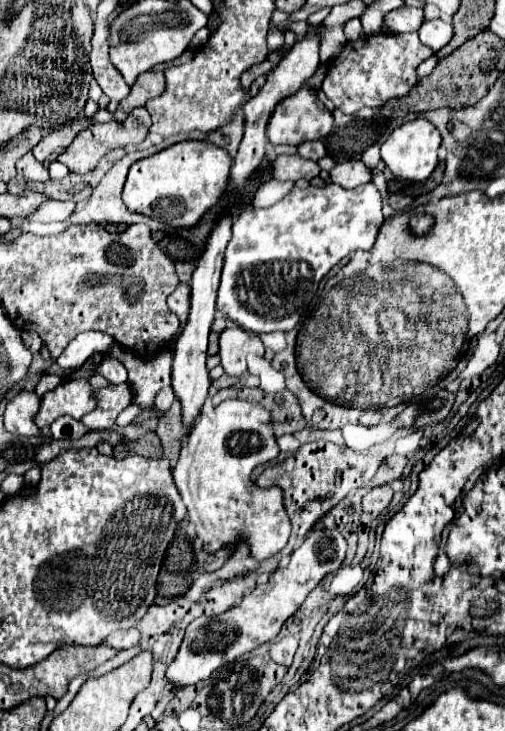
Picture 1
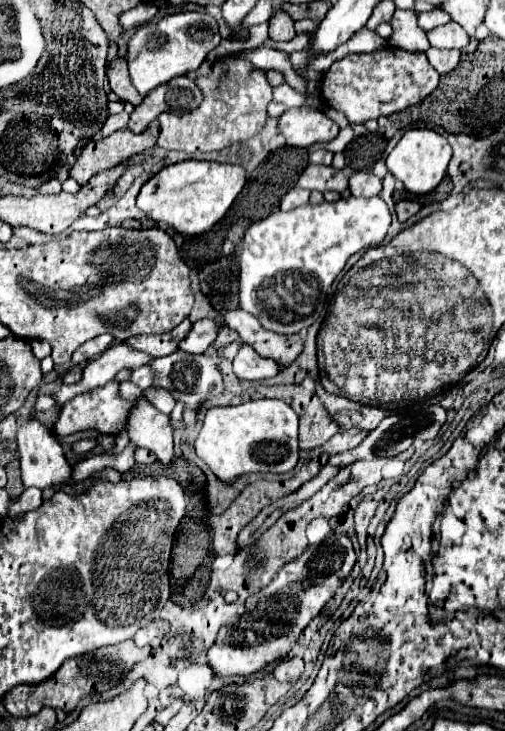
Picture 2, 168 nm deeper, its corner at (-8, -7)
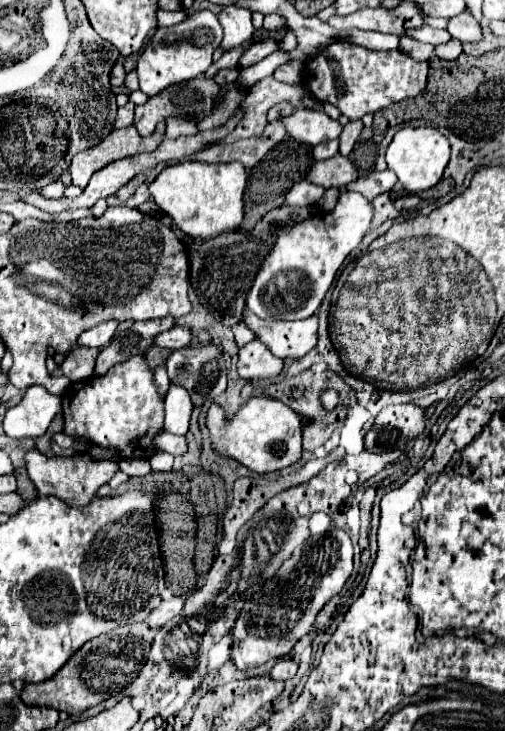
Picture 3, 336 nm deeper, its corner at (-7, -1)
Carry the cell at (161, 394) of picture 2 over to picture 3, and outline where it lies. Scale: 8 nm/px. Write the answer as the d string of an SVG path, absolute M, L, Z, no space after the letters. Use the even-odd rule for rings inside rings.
M156 366L156 386L160 388L160 392L162 392L162 396L166 394L166 390L168 390L168 386L170 386L170 380L168 380L168 372L166 372L166 368L164 366Z

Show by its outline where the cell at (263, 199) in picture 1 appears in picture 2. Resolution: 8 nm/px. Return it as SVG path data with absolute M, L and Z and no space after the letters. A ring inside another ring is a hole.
M293 188L289 190L283 200L281 200L281 210L293 210L301 204L305 204L309 200L309 190L303 190L303 188Z

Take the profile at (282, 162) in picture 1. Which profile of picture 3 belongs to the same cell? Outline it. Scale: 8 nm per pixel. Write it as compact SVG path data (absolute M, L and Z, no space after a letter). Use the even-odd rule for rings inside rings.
M334 156L322 162L316 162L310 172L308 172L308 180L314 184L328 188L344 188L348 182L358 178L358 170L356 166L350 162L350 158L346 156Z

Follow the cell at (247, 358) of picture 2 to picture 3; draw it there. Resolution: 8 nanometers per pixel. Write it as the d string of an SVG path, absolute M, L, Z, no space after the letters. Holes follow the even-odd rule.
M252 340L238 352L238 374L246 380L276 378L284 368L284 360L274 356L260 340Z

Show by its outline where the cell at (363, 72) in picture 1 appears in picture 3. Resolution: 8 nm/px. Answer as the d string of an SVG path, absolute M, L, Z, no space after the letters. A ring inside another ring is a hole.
M344 40L328 44L316 58L306 62L306 86L318 102L330 102L350 120L360 120L368 112L388 108L410 96L418 96L426 88L428 62L416 62L400 50L374 52Z

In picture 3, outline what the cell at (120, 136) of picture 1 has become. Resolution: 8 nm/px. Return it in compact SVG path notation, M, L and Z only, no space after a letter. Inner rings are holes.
M160 122L156 132L148 138L142 138L134 126L114 130L100 144L96 144L90 150L84 150L84 152L76 154L76 158L72 158L72 164L70 164L72 184L86 188L90 176L94 172L98 172L100 168L108 166L110 162L116 162L120 158L128 158L128 156L134 156L140 152L156 150L160 146L160 142L164 140L164 130L166 130L164 122Z

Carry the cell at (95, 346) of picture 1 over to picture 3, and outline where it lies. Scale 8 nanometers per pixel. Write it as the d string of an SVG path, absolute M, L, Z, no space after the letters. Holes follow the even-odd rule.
M118 322L96 324L94 328L88 328L86 332L80 334L78 344L80 344L80 346L90 346L90 348L104 348L104 346L110 344L116 328L118 328Z

